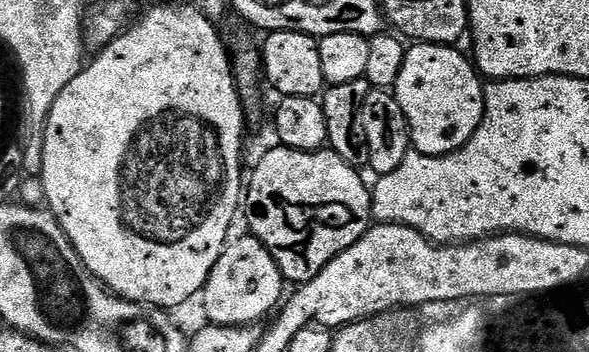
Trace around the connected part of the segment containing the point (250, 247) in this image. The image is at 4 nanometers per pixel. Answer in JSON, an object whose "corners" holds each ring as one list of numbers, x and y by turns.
{"corners":[[244,233,240,239,232,238,223,248,217,265,213,265,201,292,206,322,217,327,250,327,258,324,258,319,266,320,280,306,285,295,283,287,285,280,277,261,273,261,269,249,265,249,259,239,250,233]]}

